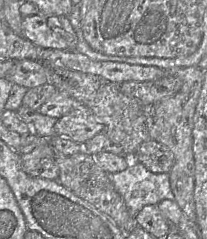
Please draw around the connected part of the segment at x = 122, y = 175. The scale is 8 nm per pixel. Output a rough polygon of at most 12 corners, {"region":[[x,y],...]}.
{"region":[[130,157],[110,174],[130,214],[174,200],[169,173]]}

